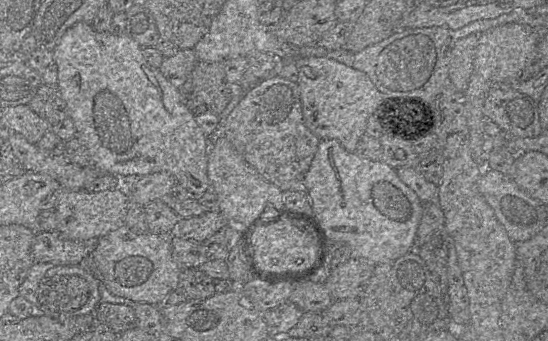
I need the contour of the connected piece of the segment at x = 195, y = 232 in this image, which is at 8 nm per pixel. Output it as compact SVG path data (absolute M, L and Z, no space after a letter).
M208 210L199 216L180 219L174 235L203 243L228 224L218 210Z

